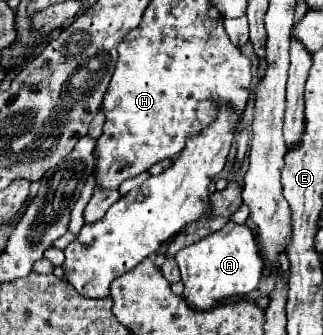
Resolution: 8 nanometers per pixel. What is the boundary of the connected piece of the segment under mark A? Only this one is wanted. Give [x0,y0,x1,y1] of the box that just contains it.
[175,222,263,310]

